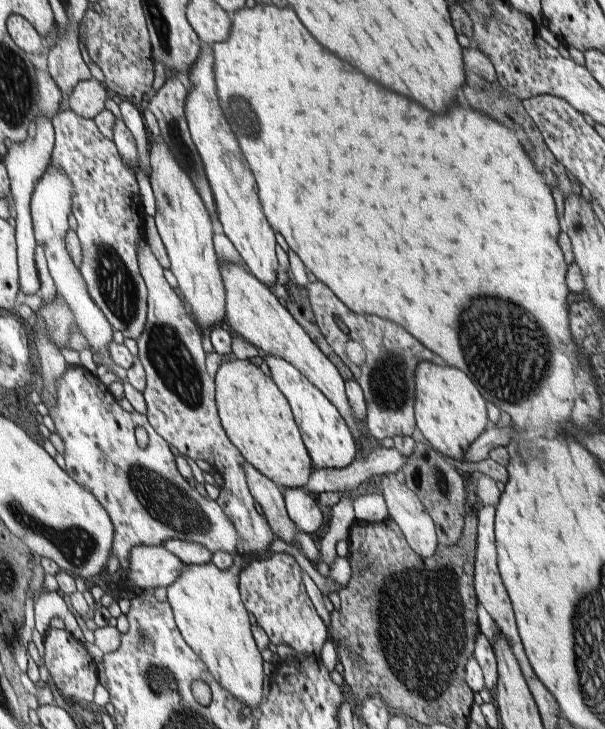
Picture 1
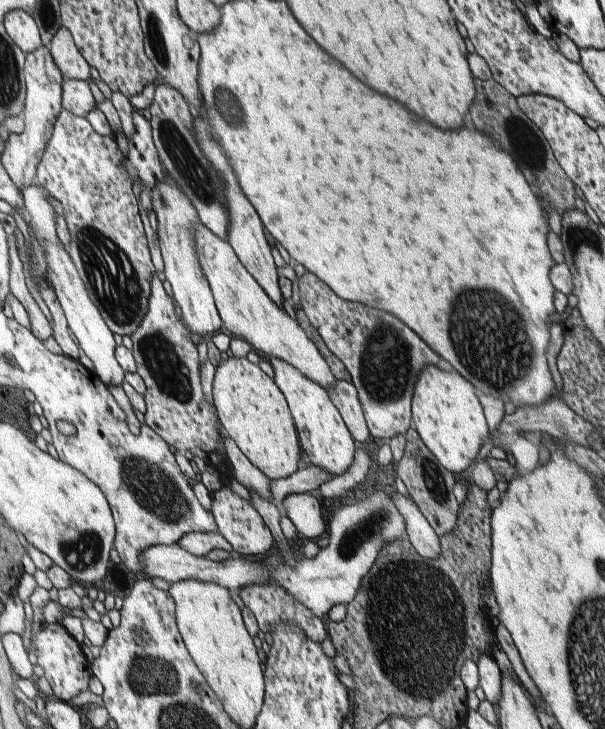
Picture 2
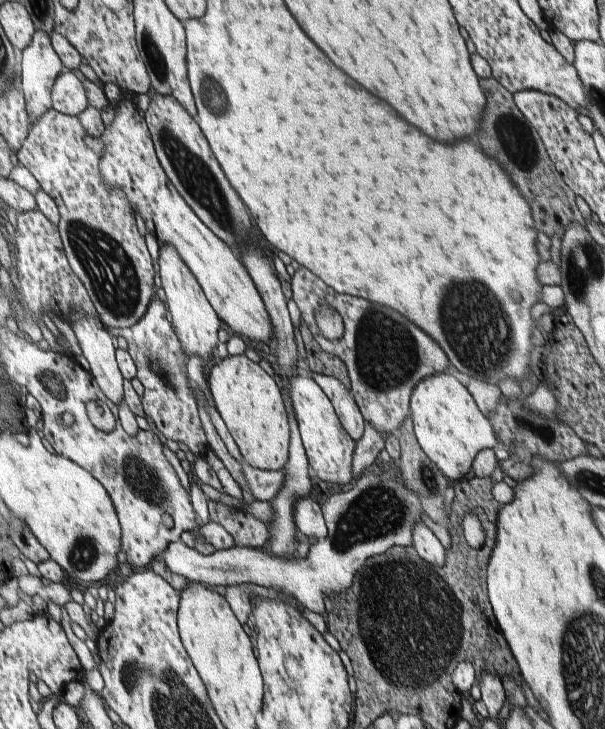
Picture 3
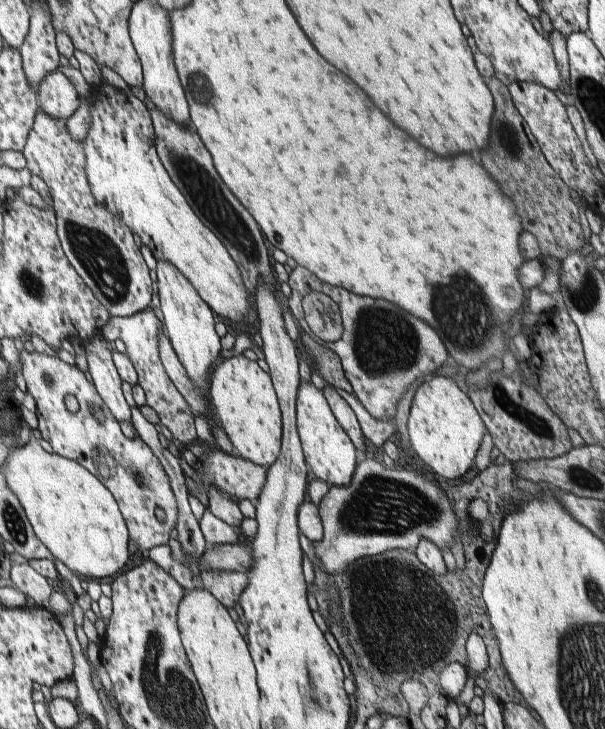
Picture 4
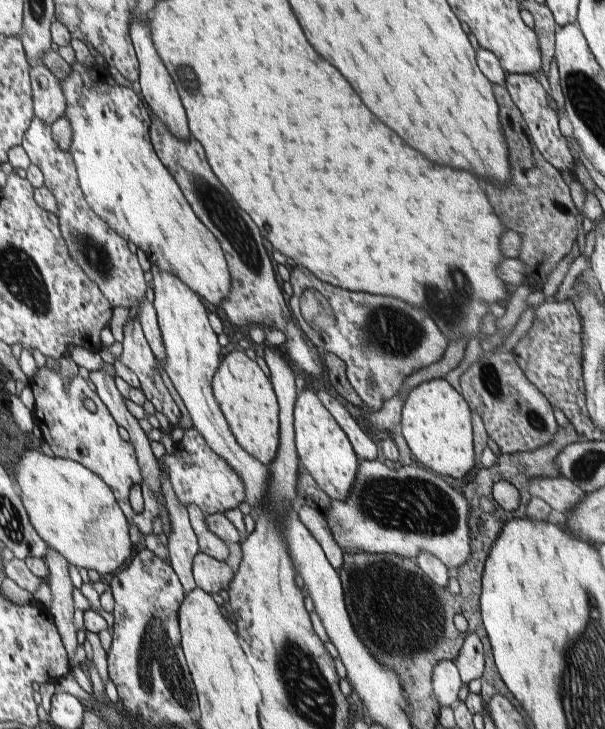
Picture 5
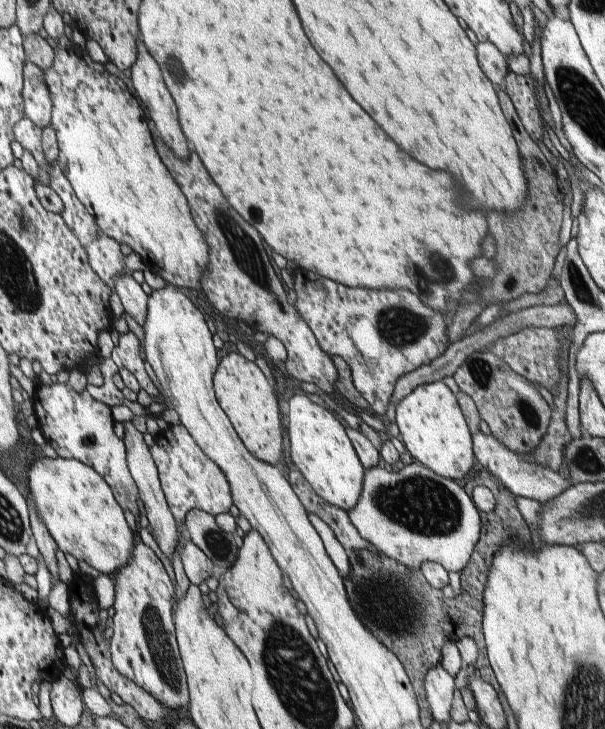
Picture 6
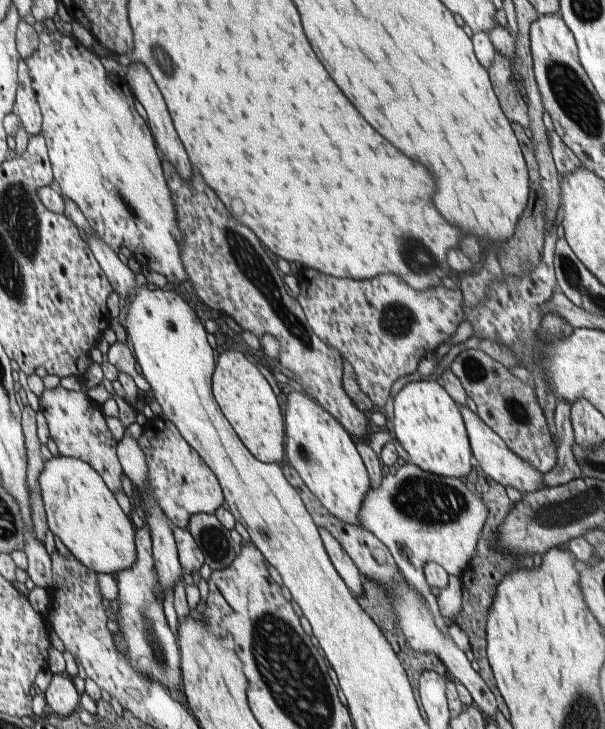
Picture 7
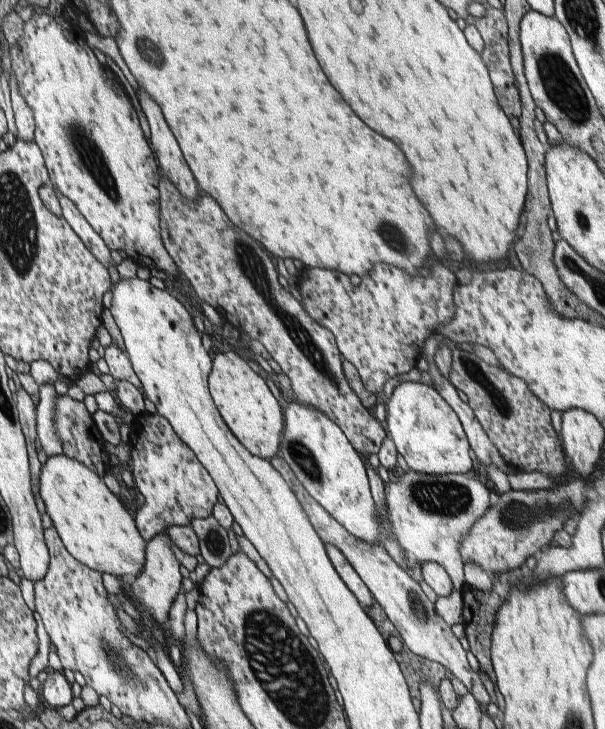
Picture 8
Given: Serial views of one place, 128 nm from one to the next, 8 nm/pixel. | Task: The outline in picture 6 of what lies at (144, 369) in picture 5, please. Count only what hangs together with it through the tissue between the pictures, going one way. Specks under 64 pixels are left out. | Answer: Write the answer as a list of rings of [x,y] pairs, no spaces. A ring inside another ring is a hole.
[[[131,331],[126,332],[126,334],[120,335],[120,342],[112,351],[111,358],[118,368],[126,368],[128,372],[134,374],[140,389],[145,390],[152,398],[158,398],[160,392],[158,392],[156,384],[150,380],[150,376],[144,370],[144,360],[140,356],[142,346],[140,340]]]

